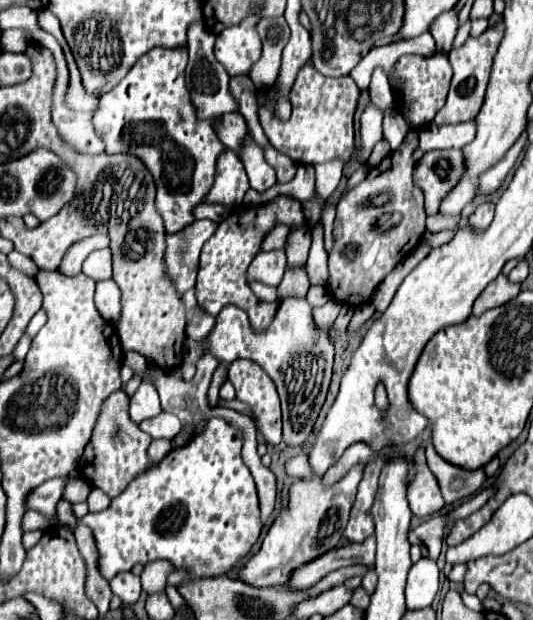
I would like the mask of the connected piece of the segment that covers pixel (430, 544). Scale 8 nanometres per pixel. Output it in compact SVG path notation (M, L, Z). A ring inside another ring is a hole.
M434 516L428 522L420 524L418 528L408 532L410 544L420 544L424 548L424 558L438 560L440 554L440 542L444 538L444 518L446 516Z

